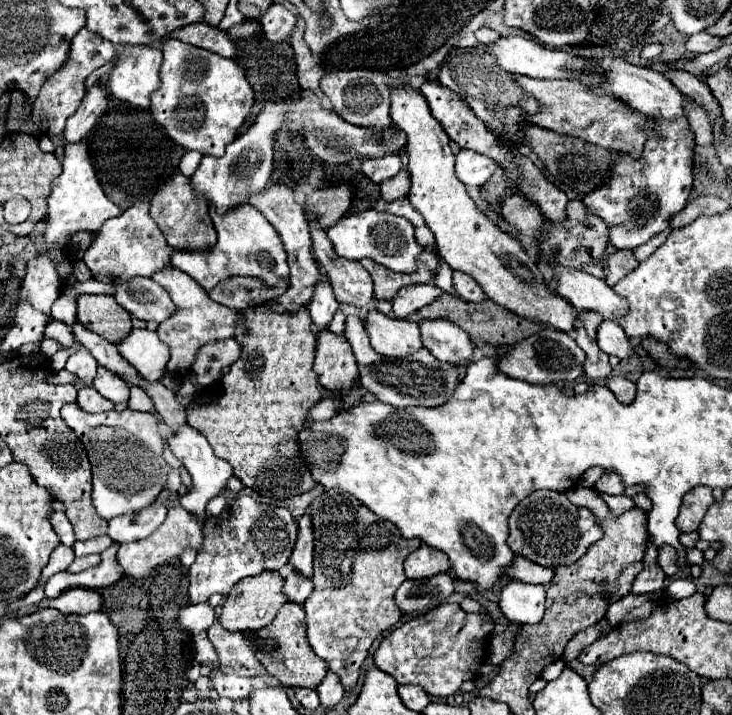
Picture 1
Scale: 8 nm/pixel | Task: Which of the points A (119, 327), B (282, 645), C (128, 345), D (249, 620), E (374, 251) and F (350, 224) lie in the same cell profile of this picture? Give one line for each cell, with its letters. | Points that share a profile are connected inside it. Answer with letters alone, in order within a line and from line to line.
A
B
C
D
E F

